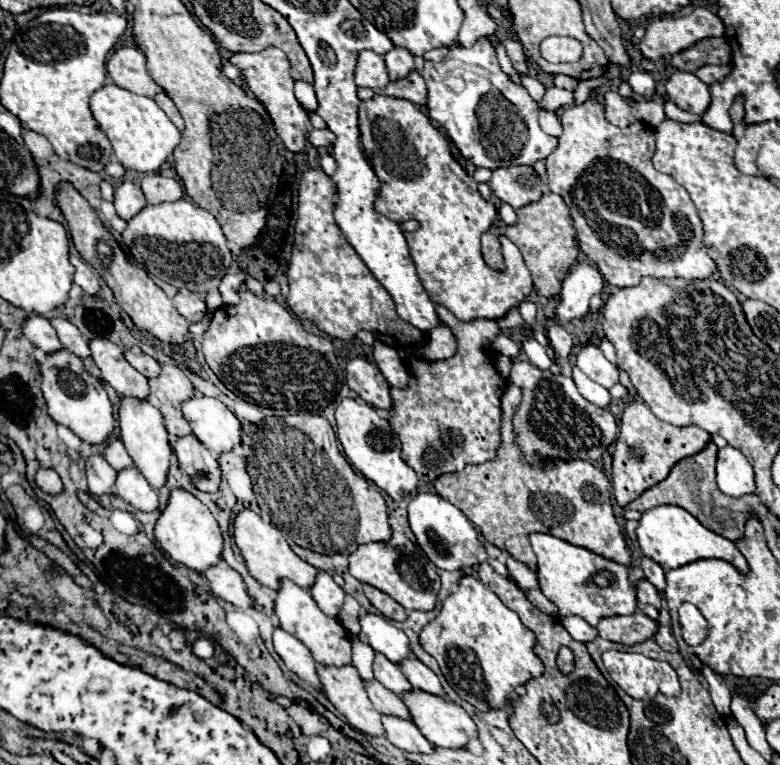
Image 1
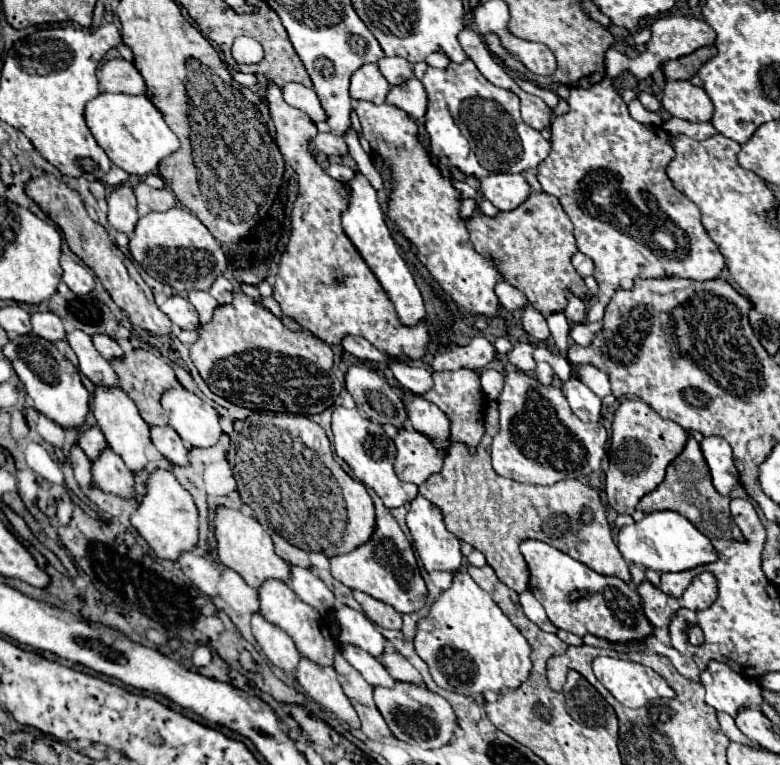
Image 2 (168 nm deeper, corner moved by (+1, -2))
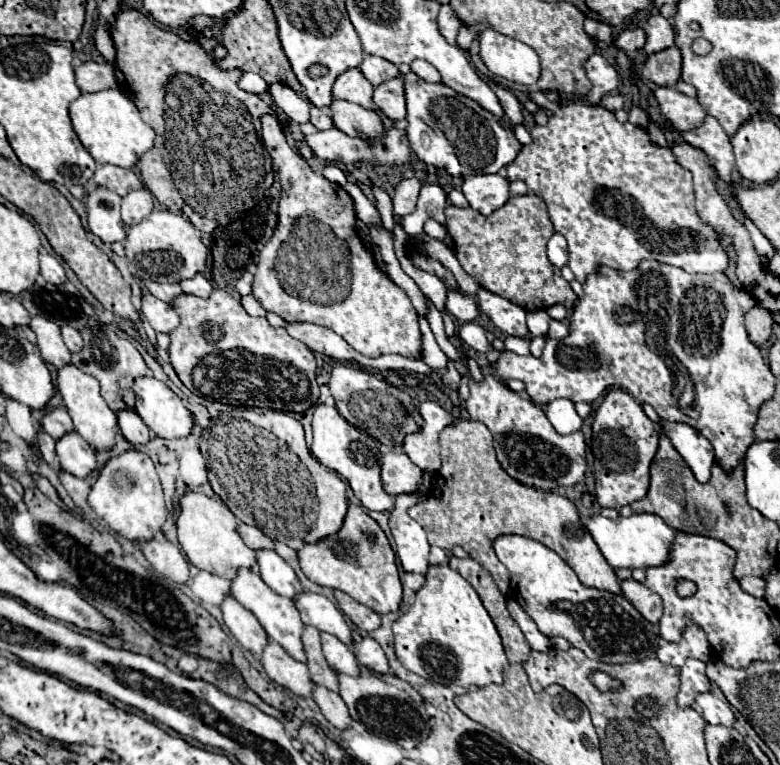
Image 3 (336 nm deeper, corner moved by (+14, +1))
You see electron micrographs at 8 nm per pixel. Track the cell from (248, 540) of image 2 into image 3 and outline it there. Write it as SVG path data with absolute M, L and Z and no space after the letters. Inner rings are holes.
M188 491L178 499L178 513L176 513L176 533L178 543L186 555L186 559L212 575L234 579L238 567L256 567L254 551L244 545L240 535L236 533L236 517L230 513L226 503L214 497L206 497L204 493Z

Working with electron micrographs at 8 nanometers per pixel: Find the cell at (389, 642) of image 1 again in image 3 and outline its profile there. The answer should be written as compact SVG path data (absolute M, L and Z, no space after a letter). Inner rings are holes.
M302 591L294 595L294 607L298 609L304 625L314 625L318 631L336 635L342 643L352 643L352 631L344 621L342 611L324 595Z

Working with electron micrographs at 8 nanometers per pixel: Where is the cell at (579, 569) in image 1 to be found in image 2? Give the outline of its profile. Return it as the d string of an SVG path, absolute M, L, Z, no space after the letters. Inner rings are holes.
M523 540L521 554L525 556L531 572L529 590L543 604L549 620L557 628L569 630L579 636L591 632L611 642L643 640L653 632L653 626L643 614L637 590L627 582L615 576L597 574L585 564L573 560L569 554L539 540ZM607 592L609 592L609 602L607 602Z

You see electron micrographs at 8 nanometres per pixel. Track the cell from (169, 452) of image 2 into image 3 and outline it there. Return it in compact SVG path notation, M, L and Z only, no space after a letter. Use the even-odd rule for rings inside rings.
M116 411L116 417L118 417L120 433L132 445L142 445L150 439L150 429L142 423L142 419L134 411Z

